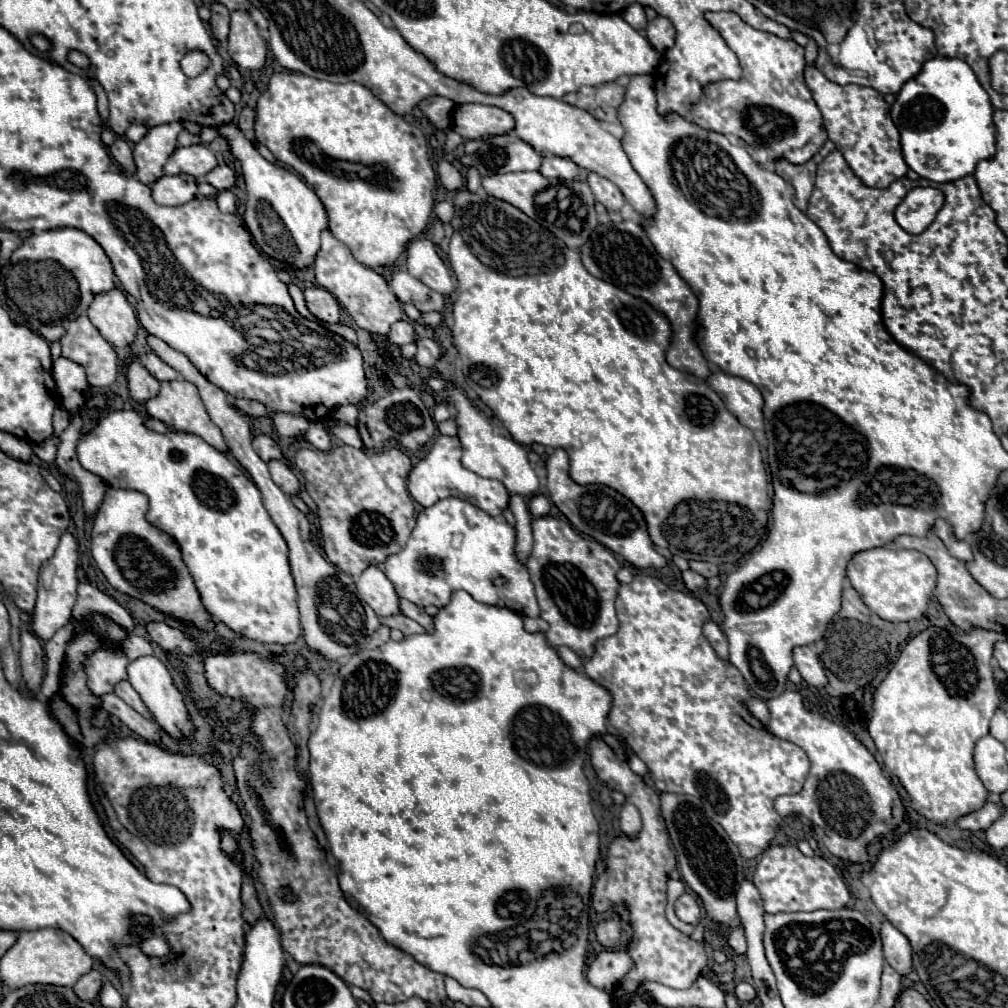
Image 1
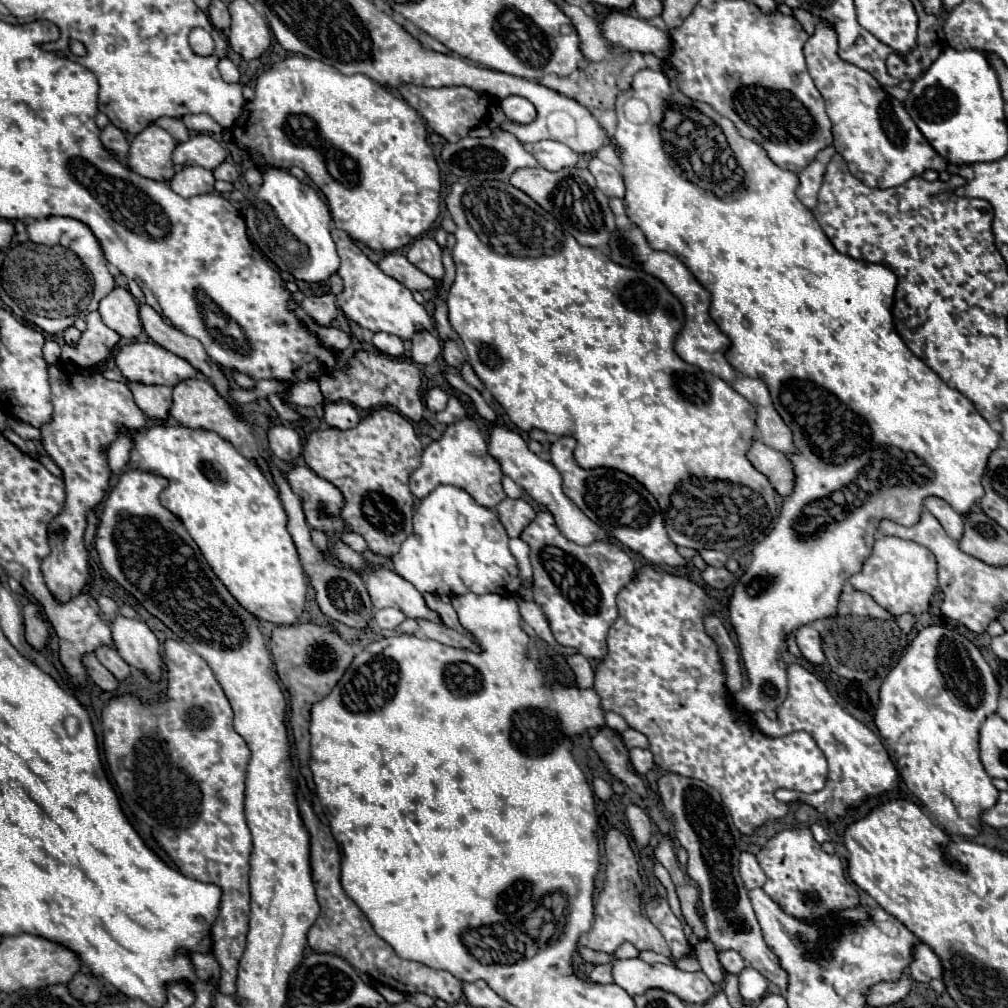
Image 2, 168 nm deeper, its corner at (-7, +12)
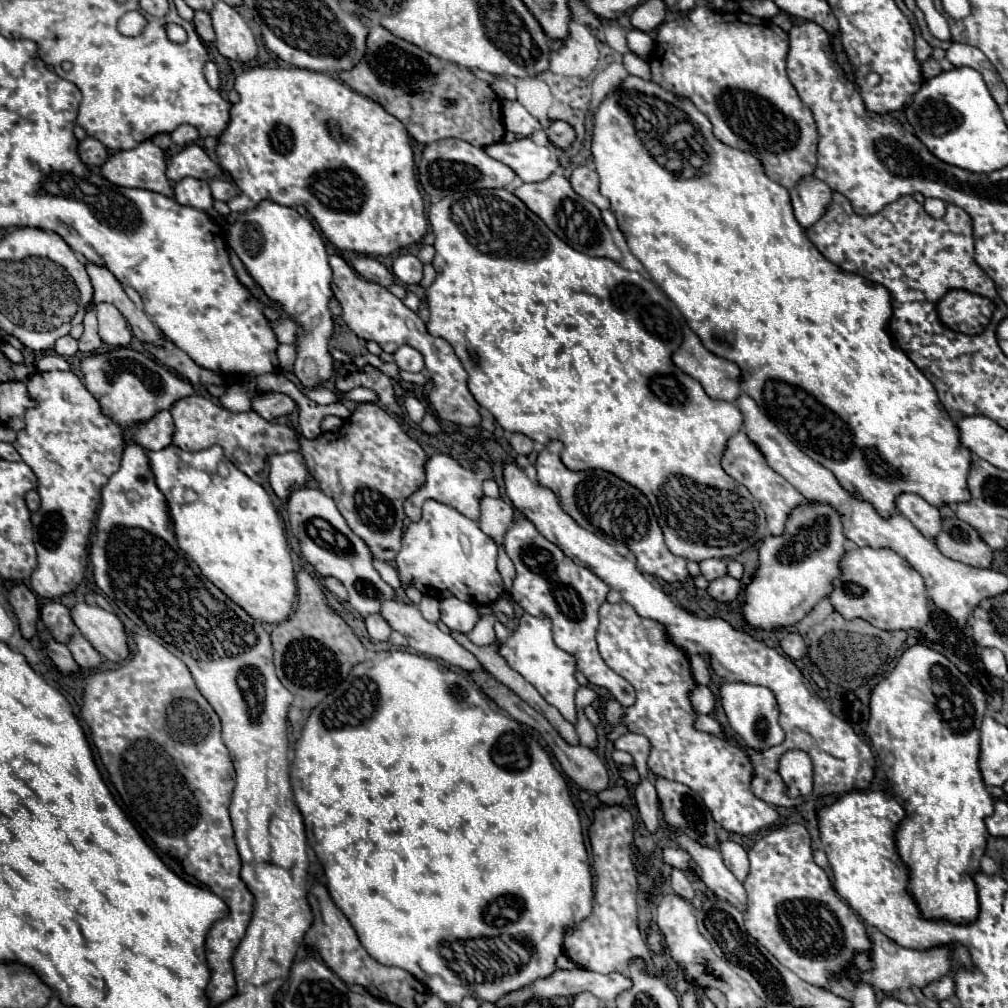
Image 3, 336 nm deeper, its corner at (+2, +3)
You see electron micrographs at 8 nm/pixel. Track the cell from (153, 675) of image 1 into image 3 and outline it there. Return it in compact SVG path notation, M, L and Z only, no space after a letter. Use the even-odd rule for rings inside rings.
M75 603L71 607L71 619L79 633L109 661L127 659L127 635L115 613L89 603Z

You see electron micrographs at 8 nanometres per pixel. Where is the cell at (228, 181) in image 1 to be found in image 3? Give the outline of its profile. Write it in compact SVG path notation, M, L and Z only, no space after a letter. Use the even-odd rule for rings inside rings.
M215 179L215 181L211 183L211 191L213 191L213 197L215 197L215 199L225 201L225 203L237 195L235 185L229 183L229 181L221 181L221 179Z

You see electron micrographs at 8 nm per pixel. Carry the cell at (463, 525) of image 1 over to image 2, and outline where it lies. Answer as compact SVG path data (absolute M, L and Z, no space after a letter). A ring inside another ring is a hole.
M438 486L430 492L418 506L414 514L414 532L402 542L400 552L392 556L396 572L406 578L418 592L432 592L436 596L460 596L466 592L474 594L502 594L516 596L522 588L522 578L518 562L508 548L510 536L502 526L498 514L490 508L476 504L476 500L462 488L456 486Z

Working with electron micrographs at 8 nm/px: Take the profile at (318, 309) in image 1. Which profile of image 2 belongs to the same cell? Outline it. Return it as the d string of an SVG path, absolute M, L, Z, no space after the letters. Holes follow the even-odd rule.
M328 292L328 294L322 294L322 296L306 296L302 306L322 326L328 326L338 316L334 292Z

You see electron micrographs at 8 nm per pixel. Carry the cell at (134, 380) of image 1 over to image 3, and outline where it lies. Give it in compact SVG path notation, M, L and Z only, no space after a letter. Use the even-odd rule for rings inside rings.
M161 411L149 423L129 429L127 437L135 439L147 451L159 451L159 449L169 447L173 443L173 431L175 431L175 427L173 427L171 413Z

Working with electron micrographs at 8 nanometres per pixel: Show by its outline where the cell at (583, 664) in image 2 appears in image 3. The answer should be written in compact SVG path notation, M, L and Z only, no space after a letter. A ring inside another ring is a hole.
M581 687L581 689L577 691L577 697L575 697L577 709L579 709L579 707L585 707L585 705L591 705L595 699L597 699L597 693L595 693L595 691L591 691L589 687Z

